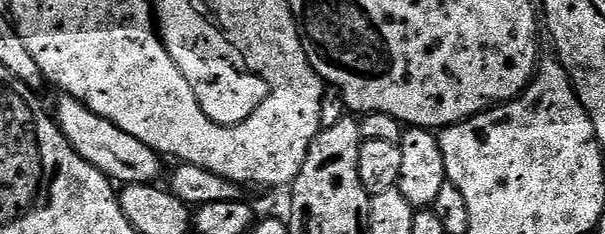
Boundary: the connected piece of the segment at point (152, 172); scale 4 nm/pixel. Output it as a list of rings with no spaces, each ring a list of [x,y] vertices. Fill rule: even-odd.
[[[63,94],[53,107],[53,119],[58,124],[63,136],[73,146],[73,150],[89,162],[101,175],[116,185],[125,184],[155,184],[158,176],[164,175],[164,157],[145,146],[141,138],[133,138],[133,134],[125,134],[113,122],[101,118],[93,110],[89,110],[77,98]]]

